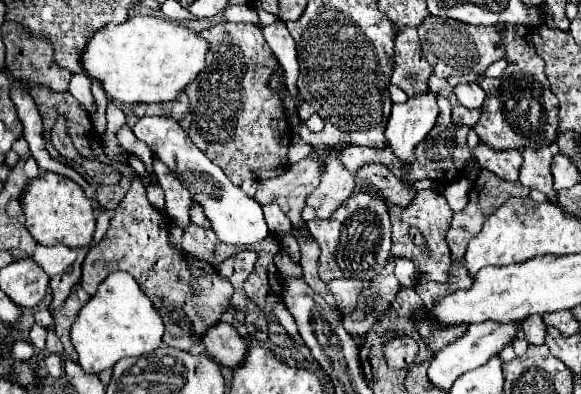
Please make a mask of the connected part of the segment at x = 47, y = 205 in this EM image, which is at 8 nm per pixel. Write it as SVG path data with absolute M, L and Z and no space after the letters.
M46 172L32 180L22 196L24 226L32 238L42 246L64 244L68 248L90 246L96 228L96 216L90 200L84 196L84 190L66 176Z

